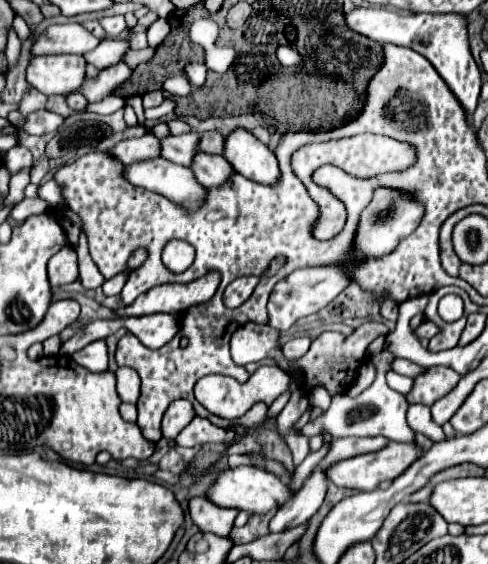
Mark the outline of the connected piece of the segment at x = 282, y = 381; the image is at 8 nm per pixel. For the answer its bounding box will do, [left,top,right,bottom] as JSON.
[194,365,290,420]

